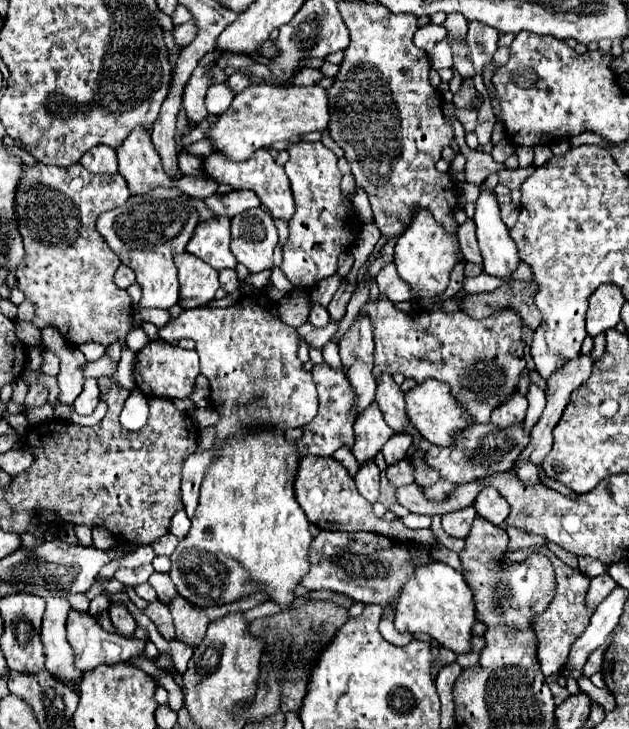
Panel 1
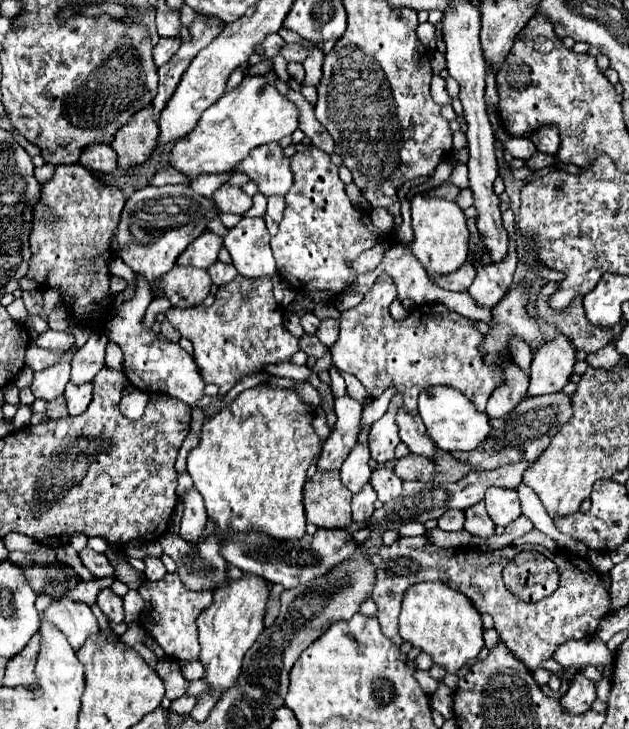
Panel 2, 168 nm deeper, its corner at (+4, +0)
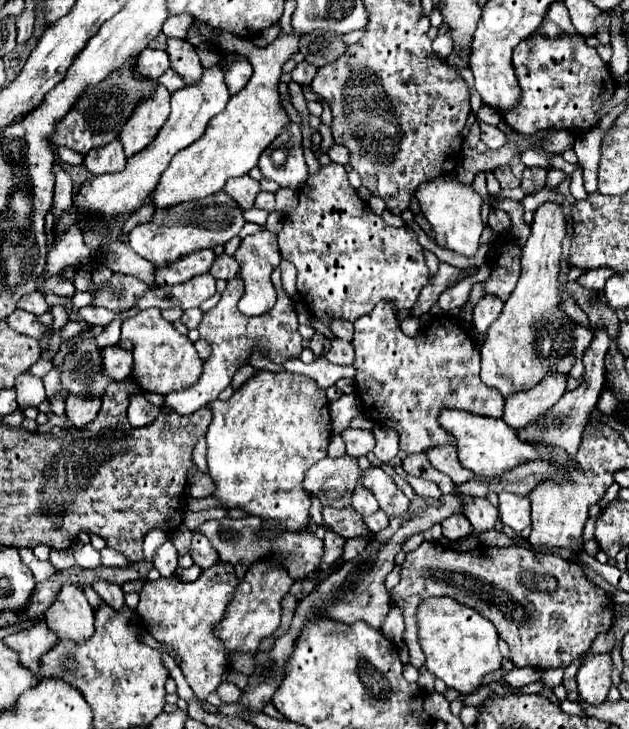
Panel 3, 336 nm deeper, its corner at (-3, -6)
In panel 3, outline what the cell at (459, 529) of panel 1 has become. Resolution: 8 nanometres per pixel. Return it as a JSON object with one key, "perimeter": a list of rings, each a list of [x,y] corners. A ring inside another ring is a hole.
{"perimeter":[[[454,514],[454,516],[446,518],[442,522],[442,530],[444,530],[444,538],[448,538],[448,540],[462,540],[472,534],[472,526],[464,514]]]}

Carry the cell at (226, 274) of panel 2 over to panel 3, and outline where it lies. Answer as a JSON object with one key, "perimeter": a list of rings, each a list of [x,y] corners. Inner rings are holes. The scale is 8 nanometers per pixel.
{"perimeter":[[[220,254],[212,268],[210,268],[210,274],[214,278],[222,278],[222,280],[232,280],[232,278],[240,278],[240,266],[238,262],[232,258],[232,256],[226,256],[226,254]]]}

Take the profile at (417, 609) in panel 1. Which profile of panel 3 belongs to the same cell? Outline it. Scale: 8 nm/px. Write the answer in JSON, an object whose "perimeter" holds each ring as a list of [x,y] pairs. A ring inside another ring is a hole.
{"perimeter":[[[428,598],[418,608],[418,644],[426,654],[426,668],[446,686],[468,694],[482,684],[482,676],[498,670],[502,654],[498,650],[498,632],[490,620],[462,606],[454,598]]]}

